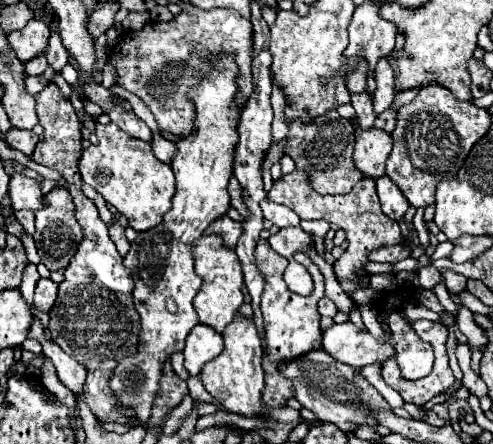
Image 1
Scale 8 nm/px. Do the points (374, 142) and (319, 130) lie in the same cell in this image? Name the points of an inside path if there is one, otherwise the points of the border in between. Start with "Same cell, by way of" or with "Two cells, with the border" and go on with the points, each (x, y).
Two cells, with the border (354, 125), (355, 149), (353, 152), (353, 160), (356, 164), (356, 167), (358, 168), (358, 171), (365, 176)

